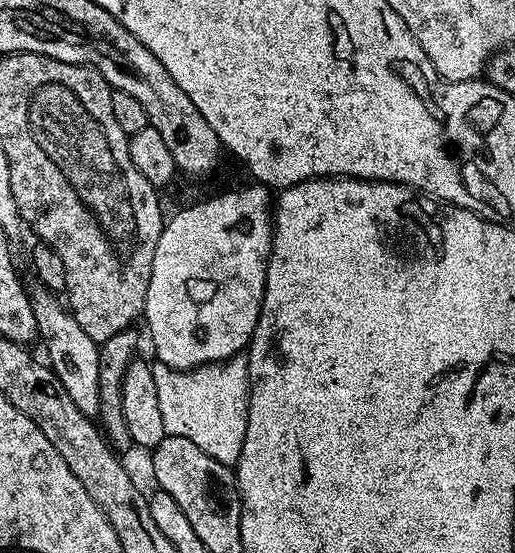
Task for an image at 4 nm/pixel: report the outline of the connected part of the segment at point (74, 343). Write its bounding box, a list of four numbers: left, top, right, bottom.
[30,281,100,416]

